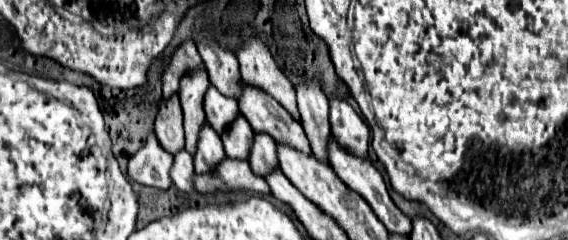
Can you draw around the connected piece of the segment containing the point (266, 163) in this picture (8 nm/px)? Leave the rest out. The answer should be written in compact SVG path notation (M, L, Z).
M255 132L249 152L249 164L259 176L265 176L271 164L279 164L279 160L275 160L275 140L269 134Z

